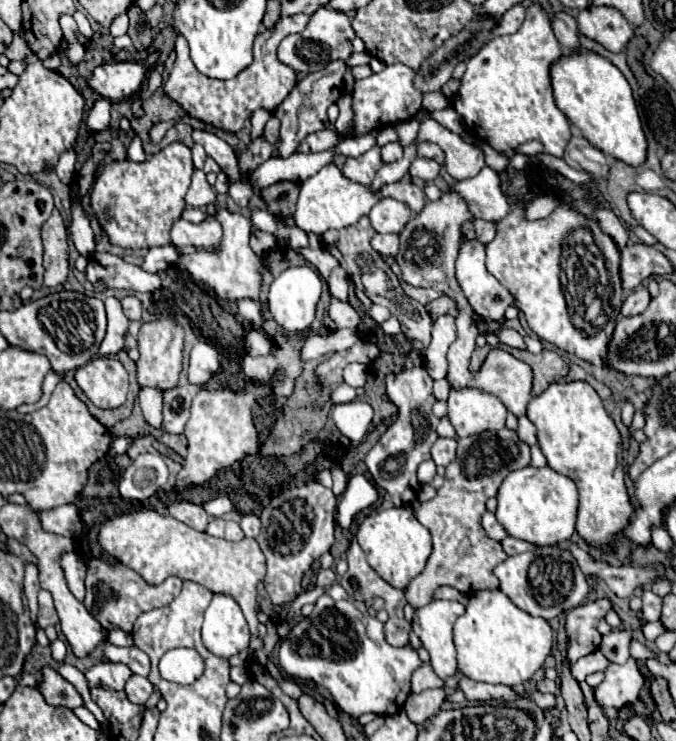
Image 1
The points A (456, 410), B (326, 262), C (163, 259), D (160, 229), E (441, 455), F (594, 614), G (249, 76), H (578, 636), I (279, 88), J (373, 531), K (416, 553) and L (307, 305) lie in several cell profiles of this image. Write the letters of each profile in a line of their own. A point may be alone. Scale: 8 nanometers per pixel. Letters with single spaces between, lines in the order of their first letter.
A
B
C
D
E
F H
G I
J K
L

